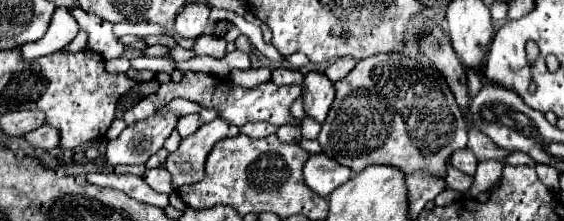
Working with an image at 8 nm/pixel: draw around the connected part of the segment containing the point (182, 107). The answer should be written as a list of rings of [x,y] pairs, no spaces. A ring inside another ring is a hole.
[[[175,98],[175,100],[171,100],[167,106],[163,106],[163,108],[159,108],[159,112],[163,114],[163,112],[175,112],[175,114],[181,114],[181,116],[187,116],[187,114],[195,114],[195,112],[199,112],[201,108],[197,106],[197,104],[193,104],[193,102],[189,102],[189,100],[183,100],[183,98]]]

